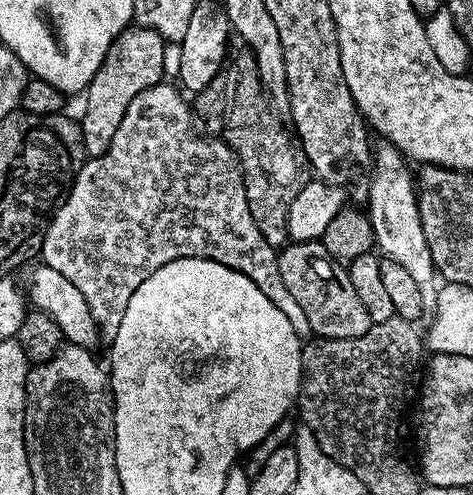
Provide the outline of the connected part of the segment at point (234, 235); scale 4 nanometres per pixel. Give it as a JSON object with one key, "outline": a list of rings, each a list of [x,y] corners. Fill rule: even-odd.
{"outline":[[[166,85],[140,92],[140,96],[128,104],[128,112],[124,112],[124,120],[120,120],[108,152],[82,163],[68,197],[54,213],[45,233],[40,255],[43,263],[63,274],[81,292],[91,308],[99,335],[106,342],[113,341],[119,331],[132,292],[136,292],[156,268],[164,268],[164,264],[181,258],[216,260],[248,276],[291,321],[298,338],[309,339],[313,330],[308,316],[281,279],[277,249],[261,235],[249,211],[242,165],[221,137],[200,132],[187,95],[177,85]]]}

